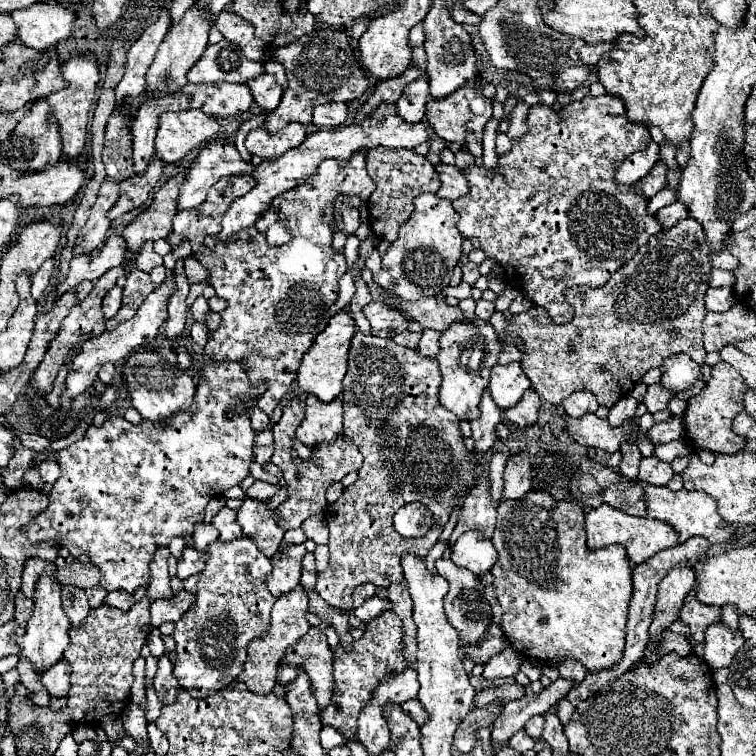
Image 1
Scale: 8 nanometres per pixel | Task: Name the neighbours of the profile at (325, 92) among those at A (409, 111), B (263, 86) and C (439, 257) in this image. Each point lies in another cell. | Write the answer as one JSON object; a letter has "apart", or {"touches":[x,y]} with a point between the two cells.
{"A":"apart","B":{"touches":[278,103]},"C":"apart"}

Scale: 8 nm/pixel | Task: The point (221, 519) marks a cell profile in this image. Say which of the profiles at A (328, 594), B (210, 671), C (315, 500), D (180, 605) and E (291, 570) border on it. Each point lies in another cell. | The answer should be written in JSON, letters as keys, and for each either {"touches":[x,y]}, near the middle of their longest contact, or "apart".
{"A":"apart","B":{"touches":[230,540]},"C":"apart","D":"apart","E":"apart"}

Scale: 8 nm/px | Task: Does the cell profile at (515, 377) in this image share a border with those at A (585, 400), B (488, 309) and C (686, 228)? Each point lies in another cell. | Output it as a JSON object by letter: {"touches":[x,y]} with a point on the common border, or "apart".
{"A":"apart","B":"apart","C":{"touches":[525,374]}}

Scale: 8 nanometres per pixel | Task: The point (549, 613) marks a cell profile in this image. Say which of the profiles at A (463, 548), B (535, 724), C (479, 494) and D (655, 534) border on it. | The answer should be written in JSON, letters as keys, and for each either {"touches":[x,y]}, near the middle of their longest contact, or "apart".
{"A":{"touches":[496,552]},"B":"apart","C":{"touches":[495,522]},"D":{"touches":[605,546]}}

